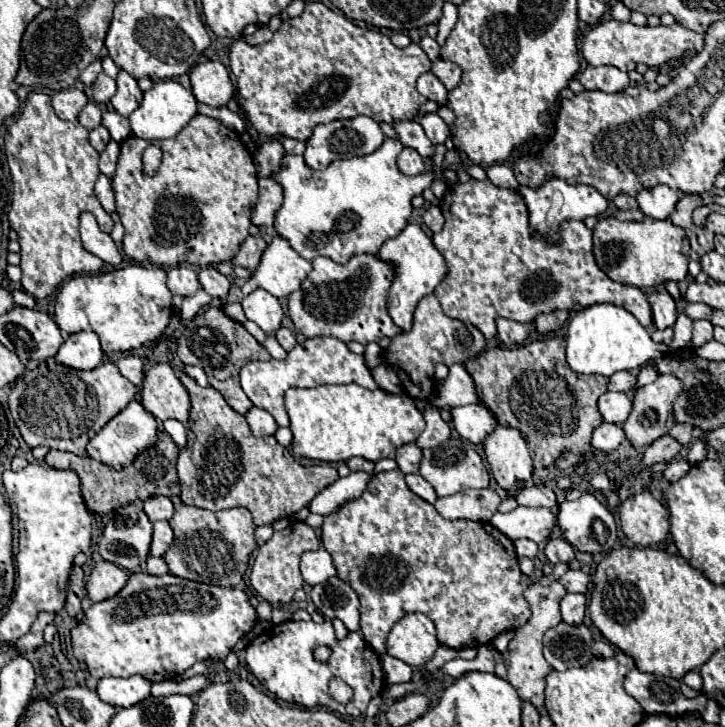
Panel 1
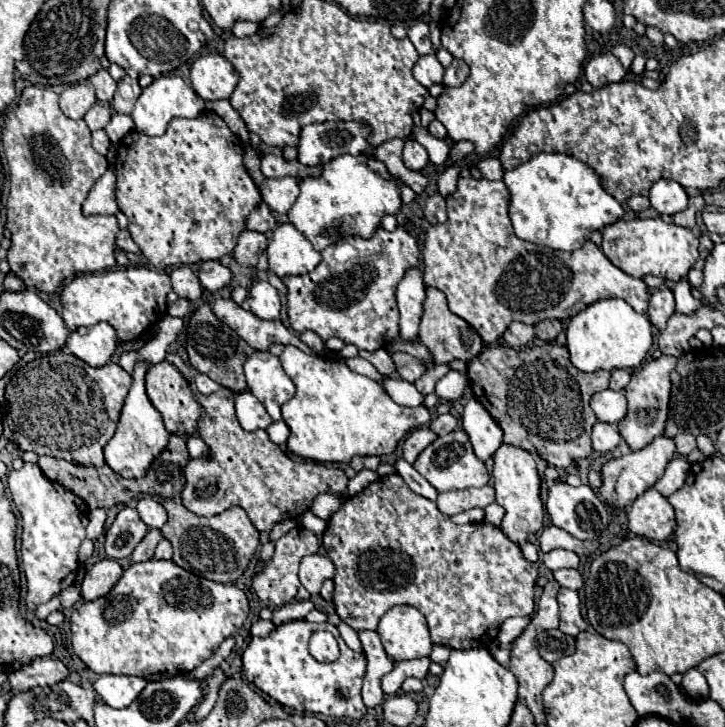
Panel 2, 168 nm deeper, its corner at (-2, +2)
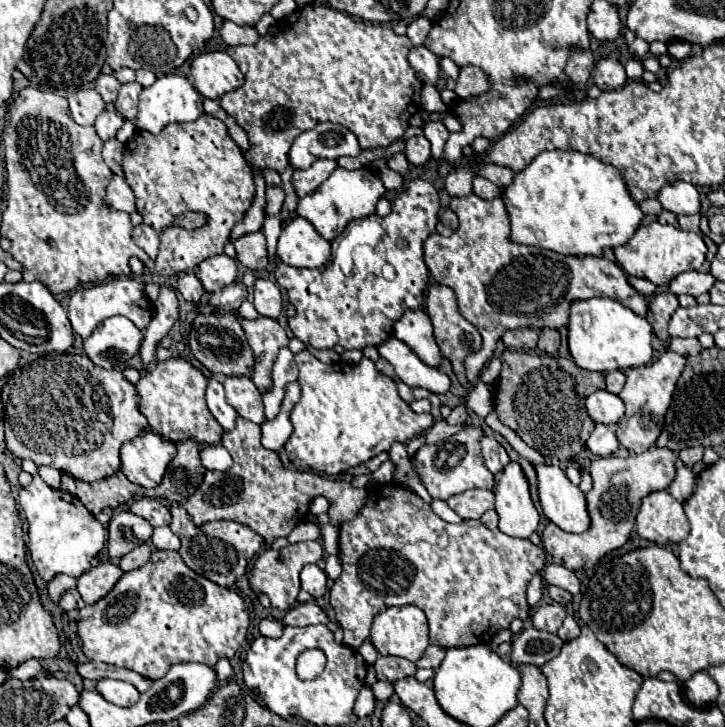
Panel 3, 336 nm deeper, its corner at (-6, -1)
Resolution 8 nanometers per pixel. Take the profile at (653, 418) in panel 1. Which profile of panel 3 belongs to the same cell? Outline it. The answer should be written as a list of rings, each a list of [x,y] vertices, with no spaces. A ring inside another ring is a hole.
[[[664,352],[652,364],[626,370],[626,386],[618,394],[626,404],[626,414],[616,424],[616,436],[624,448],[632,452],[646,452],[658,440],[662,432],[662,424],[664,424],[664,414],[672,402],[672,394],[684,370],[684,364],[686,364],[684,356],[676,352]]]

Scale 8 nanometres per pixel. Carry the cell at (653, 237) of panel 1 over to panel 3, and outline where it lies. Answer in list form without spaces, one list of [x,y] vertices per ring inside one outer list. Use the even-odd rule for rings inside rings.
[[[654,220],[646,226],[640,226],[626,244],[614,248],[614,254],[616,254],[618,266],[628,276],[646,278],[646,280],[654,282],[656,286],[664,286],[682,272],[698,270],[704,264],[706,244],[704,244],[702,236],[698,236],[694,232],[682,232],[680,228],[674,228],[670,224],[660,224]]]

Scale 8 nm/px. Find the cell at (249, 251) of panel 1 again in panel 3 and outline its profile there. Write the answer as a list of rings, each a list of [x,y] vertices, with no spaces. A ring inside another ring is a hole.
[[[252,232],[246,236],[240,236],[234,242],[238,260],[242,262],[242,266],[260,272],[266,268],[268,264],[268,256],[266,256],[266,238],[262,232]]]

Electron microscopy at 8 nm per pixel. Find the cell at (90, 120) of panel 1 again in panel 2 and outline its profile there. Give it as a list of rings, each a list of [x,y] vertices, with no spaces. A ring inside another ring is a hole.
[[[96,103],[96,105],[86,113],[84,121],[88,123],[88,127],[90,127],[92,131],[96,131],[96,129],[104,129],[104,127],[108,125],[110,117],[112,117],[110,107],[104,107],[102,103]]]

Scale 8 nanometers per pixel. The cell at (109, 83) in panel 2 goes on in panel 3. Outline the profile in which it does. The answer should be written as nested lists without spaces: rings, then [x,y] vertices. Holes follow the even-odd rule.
[[[100,74],[94,80],[94,86],[96,86],[96,90],[100,92],[100,96],[106,104],[112,104],[118,96],[118,90],[120,90],[120,82],[116,80],[114,74]]]

